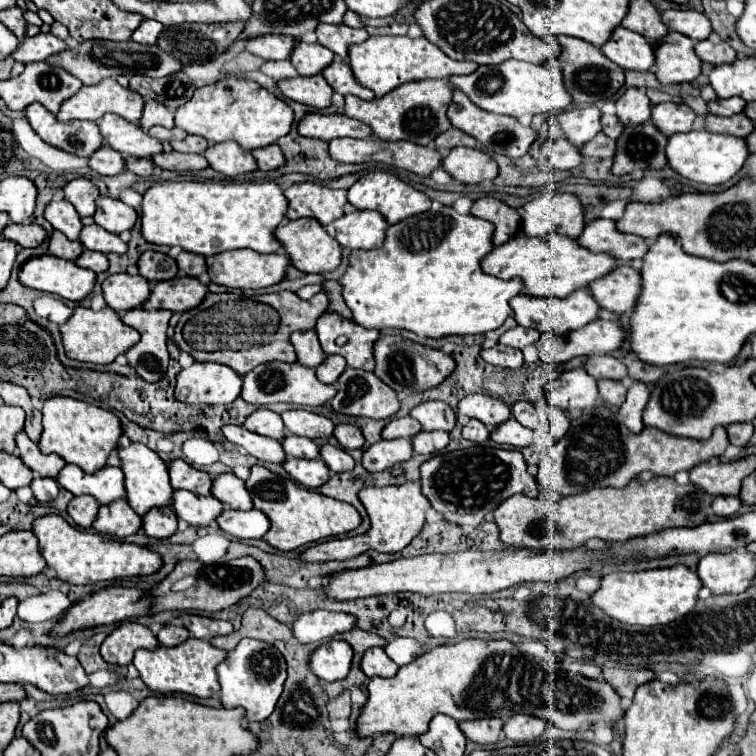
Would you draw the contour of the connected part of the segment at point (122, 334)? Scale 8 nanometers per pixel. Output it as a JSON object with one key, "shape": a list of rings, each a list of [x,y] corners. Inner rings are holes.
{"shape":[[[77,306],[73,316],[59,326],[61,336],[63,336],[63,346],[65,346],[65,354],[69,358],[81,360],[81,362],[93,362],[93,364],[109,364],[113,362],[119,354],[125,354],[129,348],[133,348],[139,342],[139,332],[131,326],[127,326],[119,314],[105,306],[103,310],[95,312],[91,308],[83,308]]]}

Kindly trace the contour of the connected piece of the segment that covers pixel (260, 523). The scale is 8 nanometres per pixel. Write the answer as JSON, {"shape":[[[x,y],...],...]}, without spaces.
{"shape":[[[225,508],[225,512],[217,518],[217,524],[223,532],[227,532],[239,540],[263,538],[271,526],[269,518],[265,514],[261,514],[257,508],[247,510],[247,512]]]}

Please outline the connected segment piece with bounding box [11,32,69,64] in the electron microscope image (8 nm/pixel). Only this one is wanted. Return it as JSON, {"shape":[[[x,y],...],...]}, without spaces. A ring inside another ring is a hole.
{"shape":[[[39,32],[37,36],[25,36],[19,42],[17,50],[11,54],[11,58],[17,62],[23,62],[23,64],[39,62],[39,60],[47,60],[51,54],[61,52],[65,48],[69,48],[67,42],[55,38],[51,32],[49,34]]]}

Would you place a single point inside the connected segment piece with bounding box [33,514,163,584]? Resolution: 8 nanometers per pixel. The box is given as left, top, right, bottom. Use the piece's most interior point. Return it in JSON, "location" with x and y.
{"location":[78,557]}

